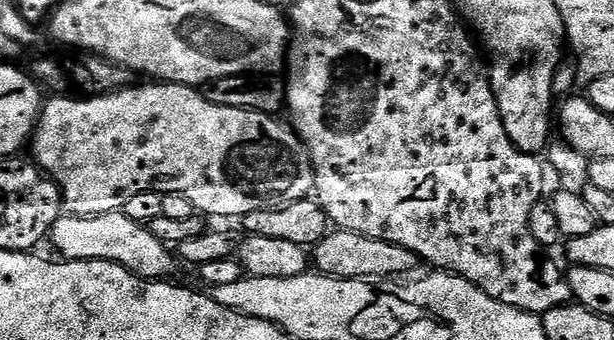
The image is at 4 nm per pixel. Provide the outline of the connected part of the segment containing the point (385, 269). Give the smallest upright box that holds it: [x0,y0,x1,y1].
[312,229,420,281]

